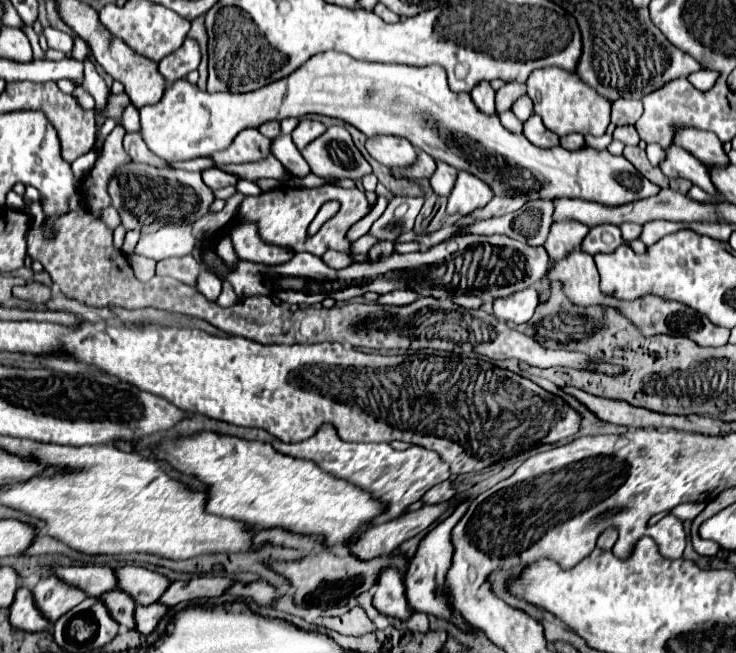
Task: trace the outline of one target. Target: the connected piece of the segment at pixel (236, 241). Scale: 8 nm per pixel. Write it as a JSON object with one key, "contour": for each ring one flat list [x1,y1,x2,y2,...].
{"contour":[[254,224,234,226,232,244,242,260,252,260,256,264,276,266,276,264,284,264,284,262,292,260,292,256,294,256,294,252,288,248,276,248,272,244,264,244,258,238]]}

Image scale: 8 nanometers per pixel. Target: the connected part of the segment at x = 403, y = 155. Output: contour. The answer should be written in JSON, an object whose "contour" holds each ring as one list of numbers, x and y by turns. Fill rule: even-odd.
{"contour":[[374,136,366,140,366,150,372,158,380,164,394,168,394,166,408,166,416,160,414,146,400,136]]}

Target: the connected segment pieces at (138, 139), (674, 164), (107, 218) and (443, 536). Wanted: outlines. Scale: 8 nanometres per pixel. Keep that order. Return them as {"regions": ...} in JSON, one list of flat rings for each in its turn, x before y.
{"regions":[[[136,132,136,134,126,134,124,136,124,148,128,152,128,156,134,160,134,162,146,162,146,164,152,164,152,166,166,166,164,160,156,158,152,152,148,152,148,146,144,144,142,136]],[[674,144,668,146,666,158,660,162,660,170,670,178,686,178,696,186,700,186,702,190,706,190,708,194,714,194,714,196,718,194,710,180,708,168,680,146,674,146]],[[112,206,104,208,104,212,100,214,100,220,102,220,110,230,114,230,114,228,120,224,120,220,118,220,118,212,116,212]],[[470,500,458,504,458,506,454,508,454,512,452,512,446,520,442,520,436,528,432,528,432,530,420,540,418,550,416,550,414,558,410,560,408,570,406,570,406,574,404,574,406,600,408,600,408,604,410,604,412,610,424,612,424,614,434,614,434,616,444,618,444,620,450,622,450,600,448,600,448,596,444,596,444,592,448,594,448,590,446,590,444,584,446,584,446,572,448,572,448,568,450,568,452,552,454,552,452,542,450,542,450,532,452,532,452,528,456,526,456,522,464,516,464,512,468,510,468,506,470,506]]]}

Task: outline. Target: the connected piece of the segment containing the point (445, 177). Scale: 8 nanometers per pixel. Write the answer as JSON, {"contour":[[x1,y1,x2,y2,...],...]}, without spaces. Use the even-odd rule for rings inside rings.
{"contour":[[436,162,438,168,430,178,430,184,434,188,434,192,438,196,448,196,450,190,454,188,454,180,456,180,456,168,452,168,450,164,444,162]]}

